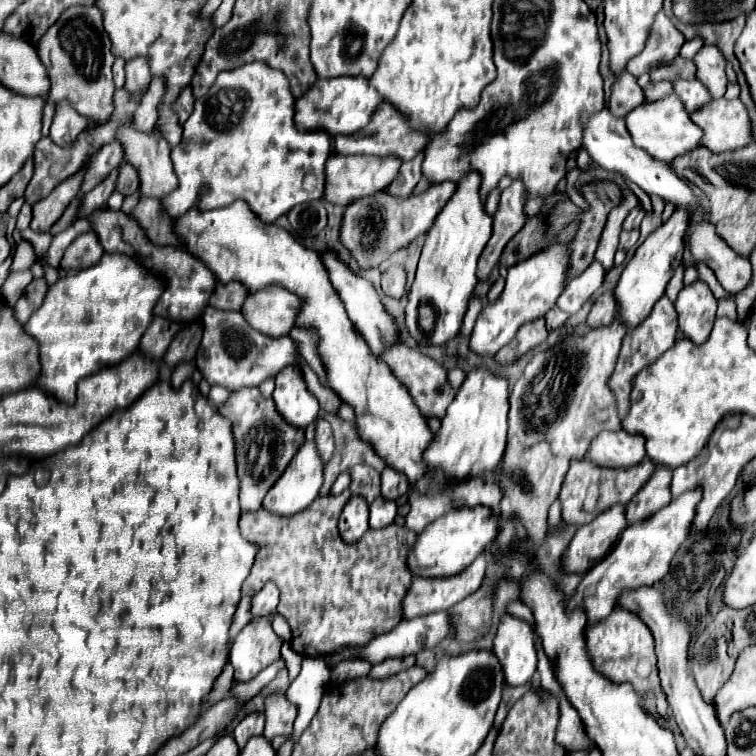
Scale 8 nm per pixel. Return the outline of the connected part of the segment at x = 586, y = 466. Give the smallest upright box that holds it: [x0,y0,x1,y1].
[559,458,657,526]

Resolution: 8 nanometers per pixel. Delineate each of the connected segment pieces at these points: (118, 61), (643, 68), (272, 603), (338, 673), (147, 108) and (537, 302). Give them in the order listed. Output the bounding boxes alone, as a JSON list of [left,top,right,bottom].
[[113,58,125,88],[627,12,685,78],[251,582,279,616],[331,660,371,682],[133,78,165,132],[469,244,569,356]]

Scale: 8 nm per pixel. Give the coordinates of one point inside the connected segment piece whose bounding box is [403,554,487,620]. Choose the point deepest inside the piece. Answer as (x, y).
(427, 595)

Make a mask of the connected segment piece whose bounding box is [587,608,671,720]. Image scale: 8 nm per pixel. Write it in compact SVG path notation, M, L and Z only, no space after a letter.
M615 608L611 616L607 616L603 622L597 622L587 632L587 654L591 662L597 666L597 670L609 678L613 684L625 684L629 682L637 694L645 694L652 690L655 692L657 712L664 720L671 718L668 710L668 701L662 691L659 679L659 670L655 670L655 648L651 630L641 622L641 618L635 618L629 610Z

